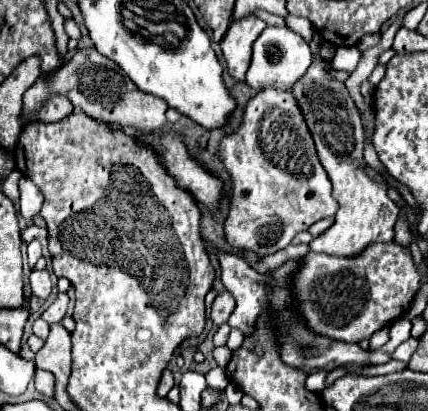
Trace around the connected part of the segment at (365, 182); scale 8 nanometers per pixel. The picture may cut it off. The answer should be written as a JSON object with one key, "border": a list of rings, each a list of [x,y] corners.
{"border":[[[313,61],[313,65],[307,69],[307,75],[303,75],[303,79],[299,79],[291,91],[303,107],[321,165],[333,183],[333,197],[339,203],[335,223],[309,243],[311,251],[329,253],[335,257],[357,257],[371,243],[393,243],[399,207],[387,197],[387,187],[369,179],[365,173],[363,127],[359,111],[353,105],[345,85],[325,73],[323,61]]]}

